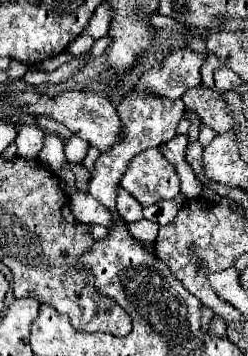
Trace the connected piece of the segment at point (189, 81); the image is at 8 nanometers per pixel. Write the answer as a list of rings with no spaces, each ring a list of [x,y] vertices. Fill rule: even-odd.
[[[188,47],[178,49],[176,53],[162,59],[162,63],[148,69],[136,89],[150,91],[160,97],[178,99],[186,89],[200,85],[200,67],[204,63],[206,53],[196,53]]]

